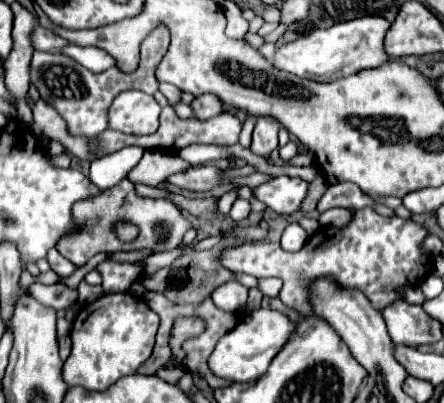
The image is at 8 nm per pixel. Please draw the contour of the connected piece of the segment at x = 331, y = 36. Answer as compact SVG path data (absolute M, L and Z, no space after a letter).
M363 16L351 22L339 22L327 30L315 30L307 36L299 36L289 44L279 46L273 58L273 66L317 82L335 82L367 68L379 68L389 62L383 46L387 28L389 22L381 16Z

